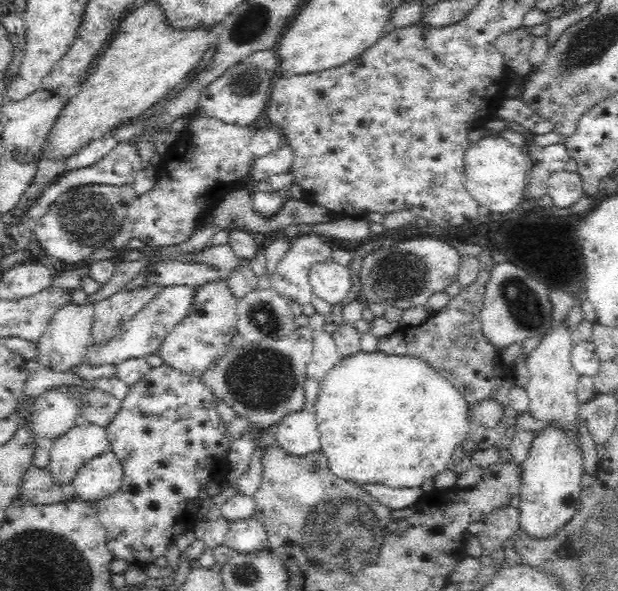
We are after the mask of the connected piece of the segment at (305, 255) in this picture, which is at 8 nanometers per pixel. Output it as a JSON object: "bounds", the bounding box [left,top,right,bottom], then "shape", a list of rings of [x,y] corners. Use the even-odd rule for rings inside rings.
{"bounds":[267,232,332,306],"shape":[[[311,232],[299,234],[273,272],[267,274],[268,285],[288,301],[295,300],[302,306],[311,303],[314,293],[309,280],[310,268],[331,257],[332,250],[330,239]]]}

